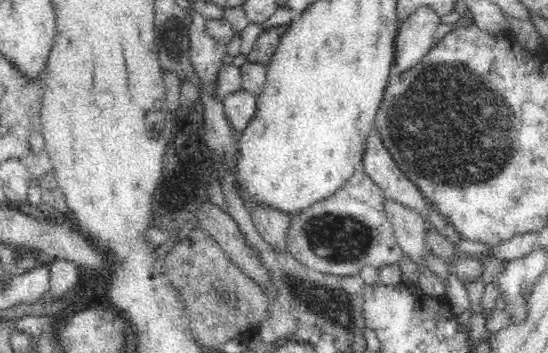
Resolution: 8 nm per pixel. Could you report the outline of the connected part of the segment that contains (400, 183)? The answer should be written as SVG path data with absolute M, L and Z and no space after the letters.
M372 127L370 134L368 135L365 149L363 152L363 164L364 172L384 191L384 194L390 200L414 209L422 213L422 215L428 217L430 222L436 230L444 235L452 244L456 244L458 239L461 239L459 234L454 230L454 227L448 222L443 214L440 214L435 208L435 204L430 204L429 200L420 192L420 189L401 172L398 165L395 163L393 156L387 151L387 148L383 145L383 140L379 135L379 132Z

